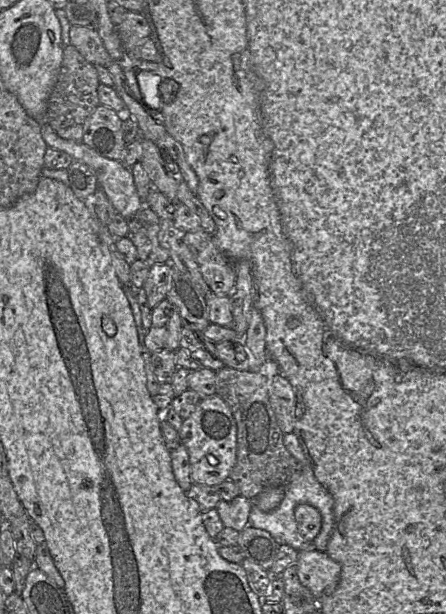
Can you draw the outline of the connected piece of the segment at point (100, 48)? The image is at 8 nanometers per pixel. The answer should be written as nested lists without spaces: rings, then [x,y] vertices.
[[[71,26],[69,36],[70,45],[74,46],[89,63],[108,66],[114,62],[97,30],[83,26]]]

